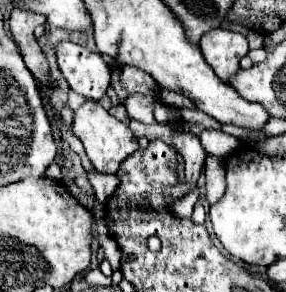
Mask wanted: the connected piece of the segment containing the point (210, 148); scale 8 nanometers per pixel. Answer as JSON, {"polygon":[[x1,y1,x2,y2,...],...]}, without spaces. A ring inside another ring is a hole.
{"polygon":[[202,131,198,137,200,137,204,149,210,155,216,155,218,159,228,157,228,153,234,151,240,145,240,141,236,141,236,137,226,135,222,131]]}

